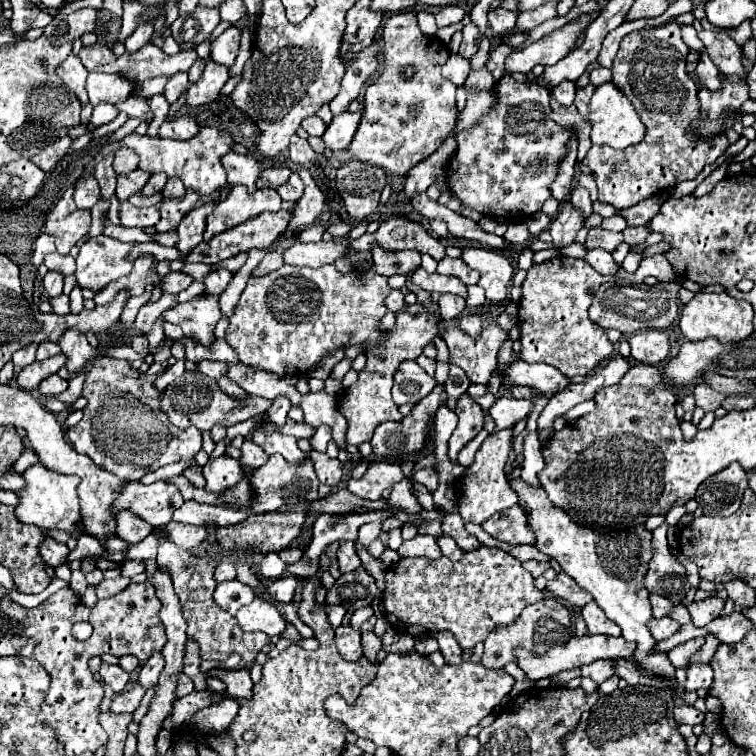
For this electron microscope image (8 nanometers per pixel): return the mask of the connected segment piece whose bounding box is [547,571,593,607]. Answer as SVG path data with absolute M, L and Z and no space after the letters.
M565 571L557 573L557 577L553 581L547 581L547 591L553 593L557 599L561 601L567 601L569 605L577 605L577 607L583 607L587 605L593 597L581 589L577 585L577 581L573 581L573 577L569 577Z

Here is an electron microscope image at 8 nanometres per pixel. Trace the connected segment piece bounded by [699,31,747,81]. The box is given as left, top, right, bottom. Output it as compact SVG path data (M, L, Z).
M701 31L699 39L705 43L707 55L713 59L717 69L731 77L739 77L741 81L747 81L747 71L743 65L743 51L741 47L725 33L713 33L713 31Z

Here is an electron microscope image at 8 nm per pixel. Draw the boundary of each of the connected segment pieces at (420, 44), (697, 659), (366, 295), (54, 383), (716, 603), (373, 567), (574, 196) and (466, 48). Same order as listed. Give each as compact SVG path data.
M395 13L387 17L383 27L383 71L375 81L369 81L365 89L365 103L361 111L361 121L357 127L357 133L353 141L347 147L347 153L363 163L377 165L393 175L407 175L411 167L427 159L431 153L435 153L443 141L449 137L449 133L455 127L457 121L457 107L455 107L455 91L457 87L441 77L441 67L449 59L449 51L439 39L431 39L421 33L417 27L415 13Z
M709 635L705 645L691 657L691 663L709 663L717 651L717 645L721 645L721 641L715 635Z
M283 265L265 277L251 277L241 293L233 317L229 319L225 341L237 351L245 365L275 373L279 377L309 373L335 349L357 347L361 353L367 353L369 349L377 349L383 345L383 341L387 341L387 331L379 329L379 323L387 313L385 299L391 293L387 279L389 277L375 271L375 265L369 269L353 269L347 275L337 271L335 265L323 265L319 269Z
M55 373L55 375L49 375L47 379L43 379L39 387L41 387L41 395L59 395L67 389L67 381Z
M713 595L709 599L703 599L703 601L693 601L687 605L689 613L691 613L691 623L695 627L705 627L709 621L713 621L715 617L721 615L721 609L723 609L723 601Z
M357 541L357 554L361 559L362 566L374 577L377 587L383 592L386 586L385 573L387 568L380 559L371 556L363 545L359 545L359 541Z
M575 185L575 189L571 191L569 195L569 203L579 209L585 217L589 217L593 213L593 201L589 199L589 193L581 187L581 185Z
M469 23L463 27L463 41L459 47L459 55L469 59L477 49L479 49L479 29L473 23Z

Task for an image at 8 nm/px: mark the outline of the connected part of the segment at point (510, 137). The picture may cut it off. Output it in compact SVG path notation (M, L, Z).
M503 75L499 83L501 87L499 87L497 105L485 117L481 117L481 121L475 127L461 131L457 135L459 147L449 163L447 181L451 191L457 195L457 199L465 209L475 209L481 215L497 217L497 219L515 217L515 215L533 215L541 211L543 203L551 197L549 185L555 181L561 169L561 161L569 151L567 143L575 127L563 127L553 119L549 119L551 95L547 89L537 85L517 83L509 75Z

